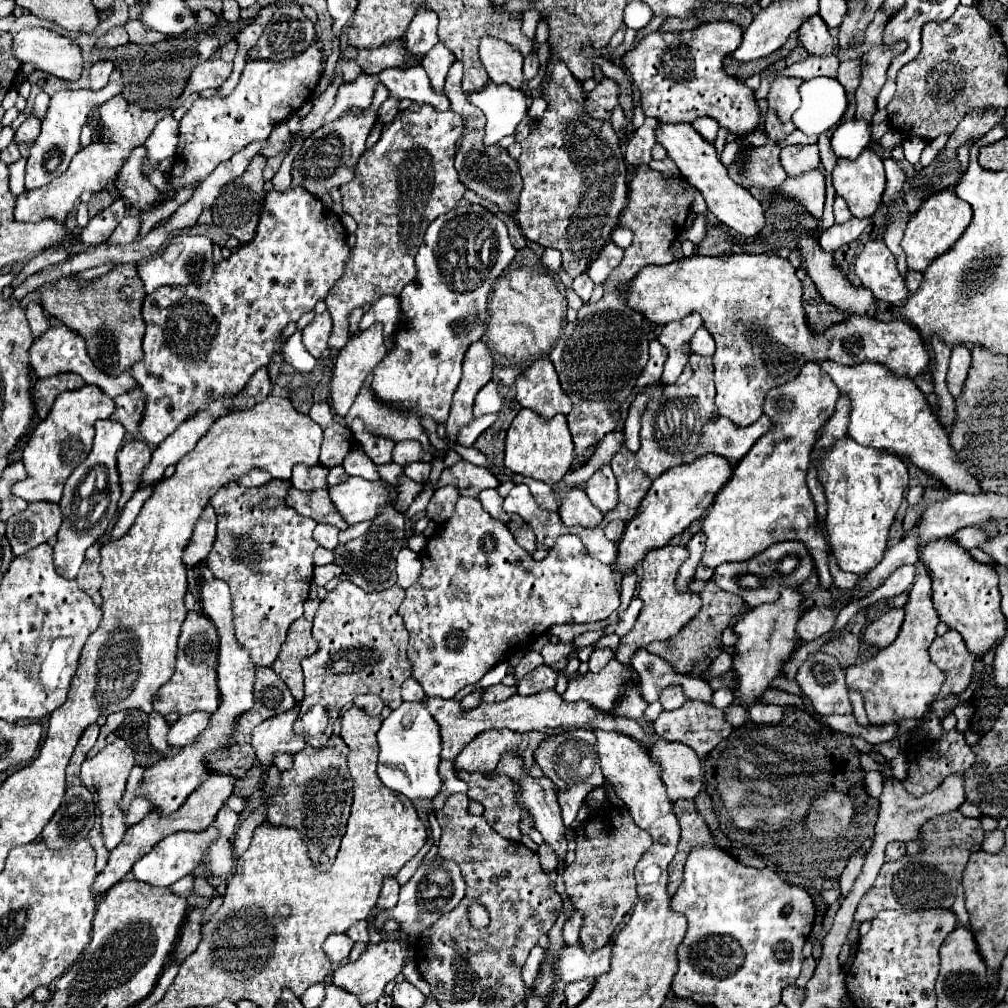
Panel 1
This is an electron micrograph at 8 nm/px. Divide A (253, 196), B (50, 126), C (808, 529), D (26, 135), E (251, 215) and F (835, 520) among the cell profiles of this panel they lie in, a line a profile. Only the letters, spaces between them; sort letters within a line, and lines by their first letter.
A E
B
C
D
F

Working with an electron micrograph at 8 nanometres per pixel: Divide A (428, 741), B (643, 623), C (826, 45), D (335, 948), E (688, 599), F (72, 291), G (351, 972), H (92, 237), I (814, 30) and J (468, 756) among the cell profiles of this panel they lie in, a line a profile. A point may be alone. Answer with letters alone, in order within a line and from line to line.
A
B E
C I
D
F
G
H
J

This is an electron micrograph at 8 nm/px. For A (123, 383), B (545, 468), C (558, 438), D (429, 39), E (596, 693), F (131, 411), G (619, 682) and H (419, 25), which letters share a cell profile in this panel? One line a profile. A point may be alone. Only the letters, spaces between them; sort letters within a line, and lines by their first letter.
A
B C
D H
E G
F

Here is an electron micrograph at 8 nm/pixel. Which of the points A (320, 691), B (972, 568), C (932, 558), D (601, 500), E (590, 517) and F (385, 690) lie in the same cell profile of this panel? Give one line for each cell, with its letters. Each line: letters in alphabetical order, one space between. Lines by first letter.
A F
B C
D
E

